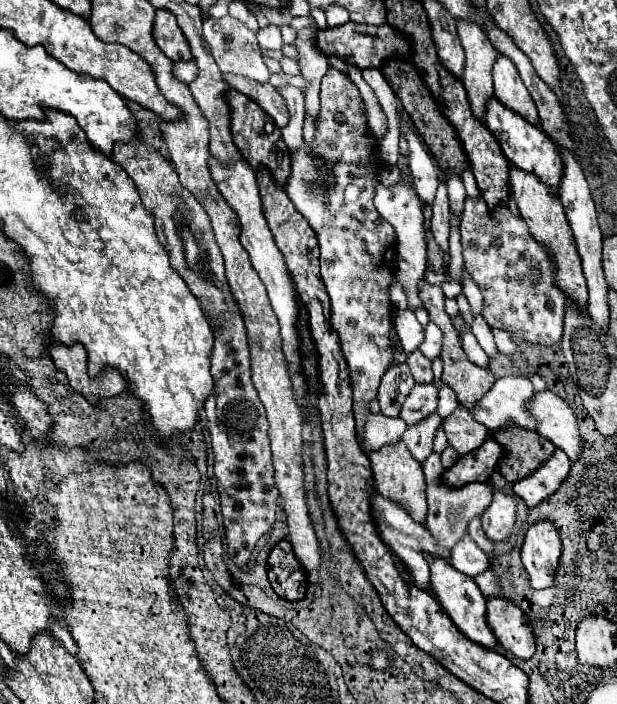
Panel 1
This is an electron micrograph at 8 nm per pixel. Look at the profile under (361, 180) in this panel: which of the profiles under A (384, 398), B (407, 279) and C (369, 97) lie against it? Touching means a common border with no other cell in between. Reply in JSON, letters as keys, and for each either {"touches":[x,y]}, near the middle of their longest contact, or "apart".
{"A":{"touches":[381,378]},"B":{"touches":[388,222]},"C":{"touches":[364,106]}}

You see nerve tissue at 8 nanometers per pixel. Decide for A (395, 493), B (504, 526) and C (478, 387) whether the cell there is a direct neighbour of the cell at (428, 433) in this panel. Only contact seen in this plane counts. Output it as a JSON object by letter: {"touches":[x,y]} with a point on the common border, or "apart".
{"A":{"touches":[410,451]},"B":"apart","C":"apart"}

